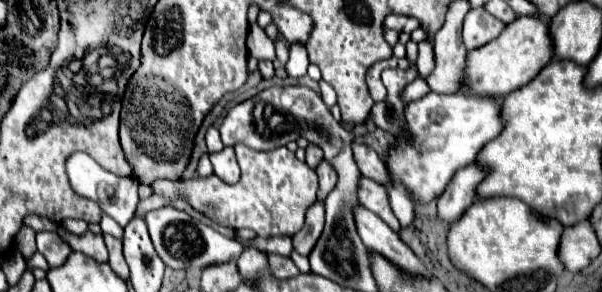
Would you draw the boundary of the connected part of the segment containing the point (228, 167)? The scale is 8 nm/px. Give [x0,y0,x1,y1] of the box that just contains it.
[209,146,239,184]

